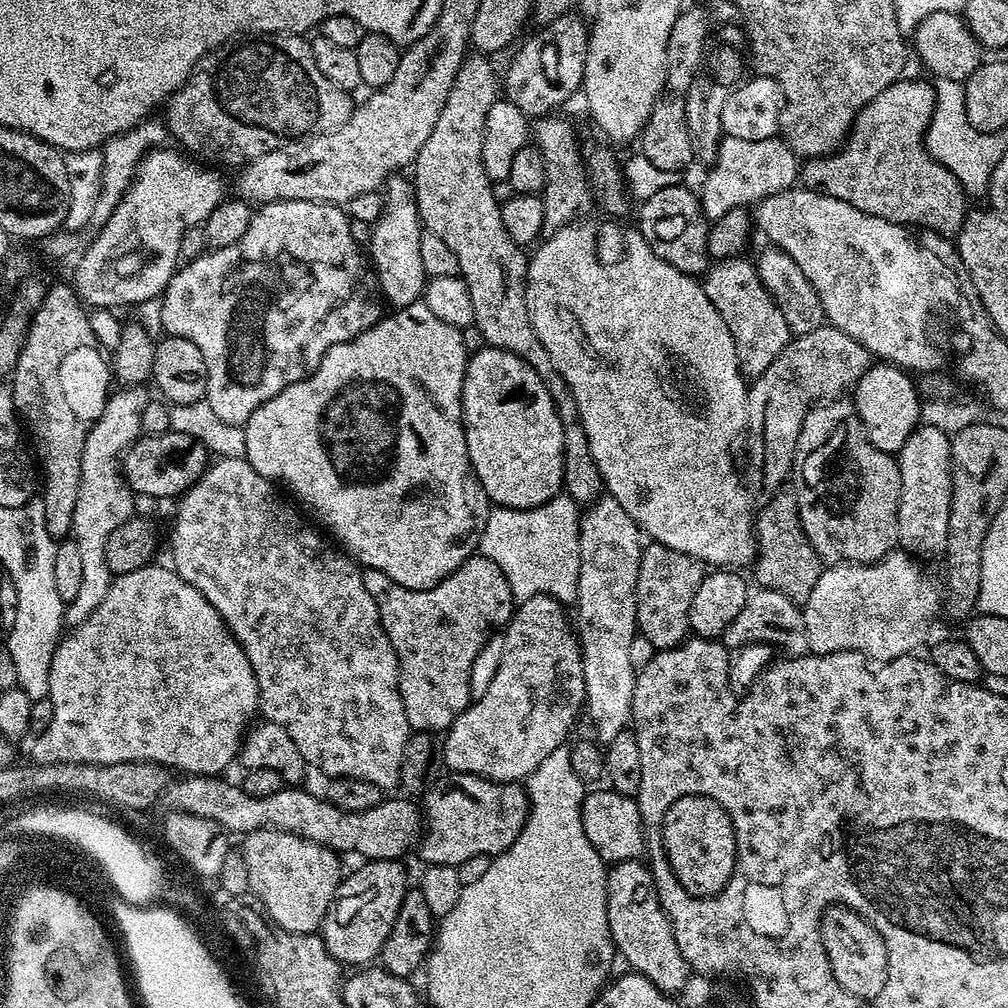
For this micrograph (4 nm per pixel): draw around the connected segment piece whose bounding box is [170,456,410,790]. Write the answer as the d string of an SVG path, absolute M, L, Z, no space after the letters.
M226 456L209 463L208 471L179 497L180 509L177 510L176 521L172 524L171 567L186 582L198 589L210 602L210 606L218 610L218 614L224 619L224 625L244 648L246 658L250 658L250 666L260 687L260 712L263 719L282 726L282 730L286 730L286 734L294 738L294 746L298 746L302 758L307 760L315 771L317 768L318 771L325 772L325 777L328 778L362 778L362 782L370 782L381 790L392 787L395 789L400 783L402 758L410 729L400 693L400 663L390 638L380 624L378 606L374 598L370 598L370 590L366 590L363 571L339 547L333 546L327 539L324 541L319 536L321 533L303 515L300 517L272 488L275 488L273 481L258 474L258 470L248 465L247 459Z

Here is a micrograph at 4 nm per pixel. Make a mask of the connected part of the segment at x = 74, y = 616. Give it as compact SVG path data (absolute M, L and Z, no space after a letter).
M132 386L127 390L113 391L105 402L105 409L97 420L90 424L82 446L82 466L80 467L80 489L78 502L74 502L71 539L76 541L82 554L82 586L73 600L67 601L64 610L65 625L75 626L86 622L90 614L106 596L106 590L114 579L114 573L106 562L106 542L122 522L131 520L137 511L137 497L122 471L122 457L142 435L144 407L148 404L145 389Z

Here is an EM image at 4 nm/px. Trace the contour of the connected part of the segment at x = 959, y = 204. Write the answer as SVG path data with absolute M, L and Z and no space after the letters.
M901 78L886 86L886 90L878 94L878 98L871 100L857 114L852 131L848 133L848 139L839 150L830 156L809 159L802 168L802 184L803 187L823 192L830 198L850 202L854 210L862 210L874 218L886 219L912 230L927 230L955 238L959 236L964 218L970 211L968 200L964 197L966 188L958 182L958 178L954 178L954 174L950 174L950 170L946 170L946 166L939 164L929 154L928 146L924 143L928 124L936 110L935 87L924 80L908 79Z

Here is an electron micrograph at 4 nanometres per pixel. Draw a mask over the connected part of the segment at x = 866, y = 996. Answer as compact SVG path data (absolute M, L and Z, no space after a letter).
M832 904L824 911L820 933L835 981L857 1000L875 1001L889 976L889 956L885 940L871 921L857 909L843 904Z

